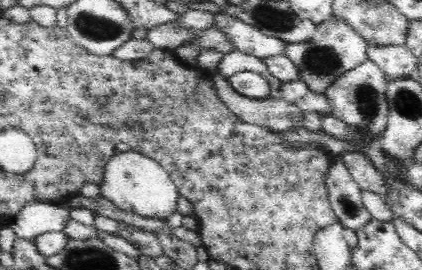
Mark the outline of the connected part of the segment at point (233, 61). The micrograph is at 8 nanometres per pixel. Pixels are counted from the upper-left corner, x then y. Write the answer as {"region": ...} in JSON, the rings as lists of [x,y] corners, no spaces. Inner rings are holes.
{"region":[[[234,50],[226,54],[223,60],[221,60],[219,72],[226,76],[226,78],[244,71],[261,74],[269,83],[270,94],[273,96],[277,95],[277,92],[281,91],[281,88],[284,86],[284,82],[271,74],[269,66],[261,58],[240,50]]]}

